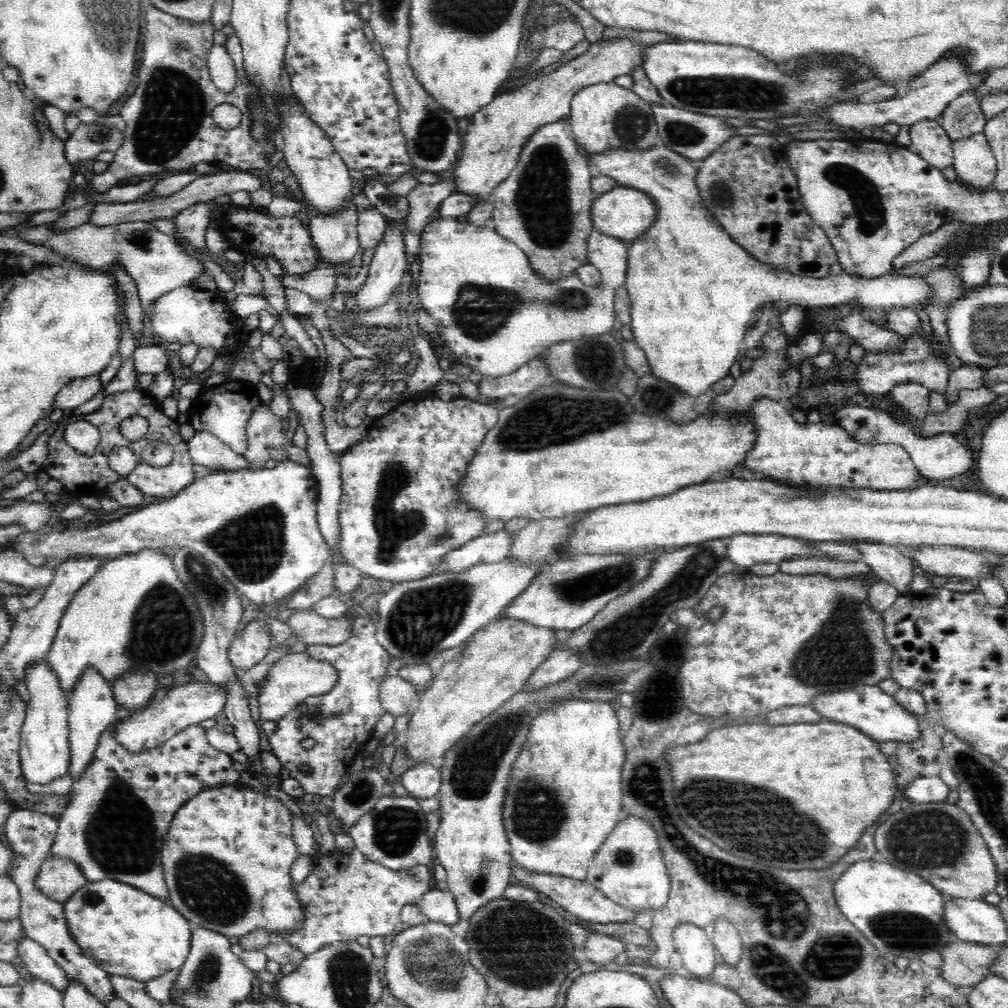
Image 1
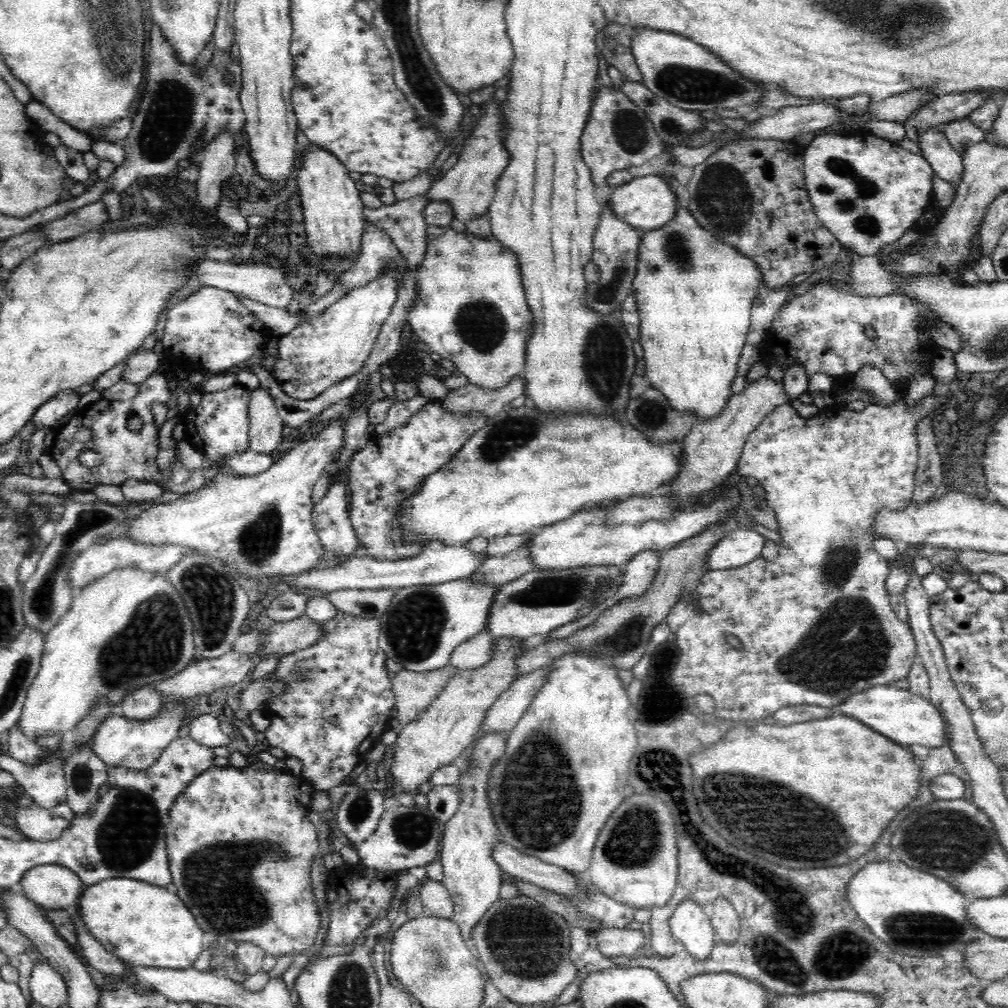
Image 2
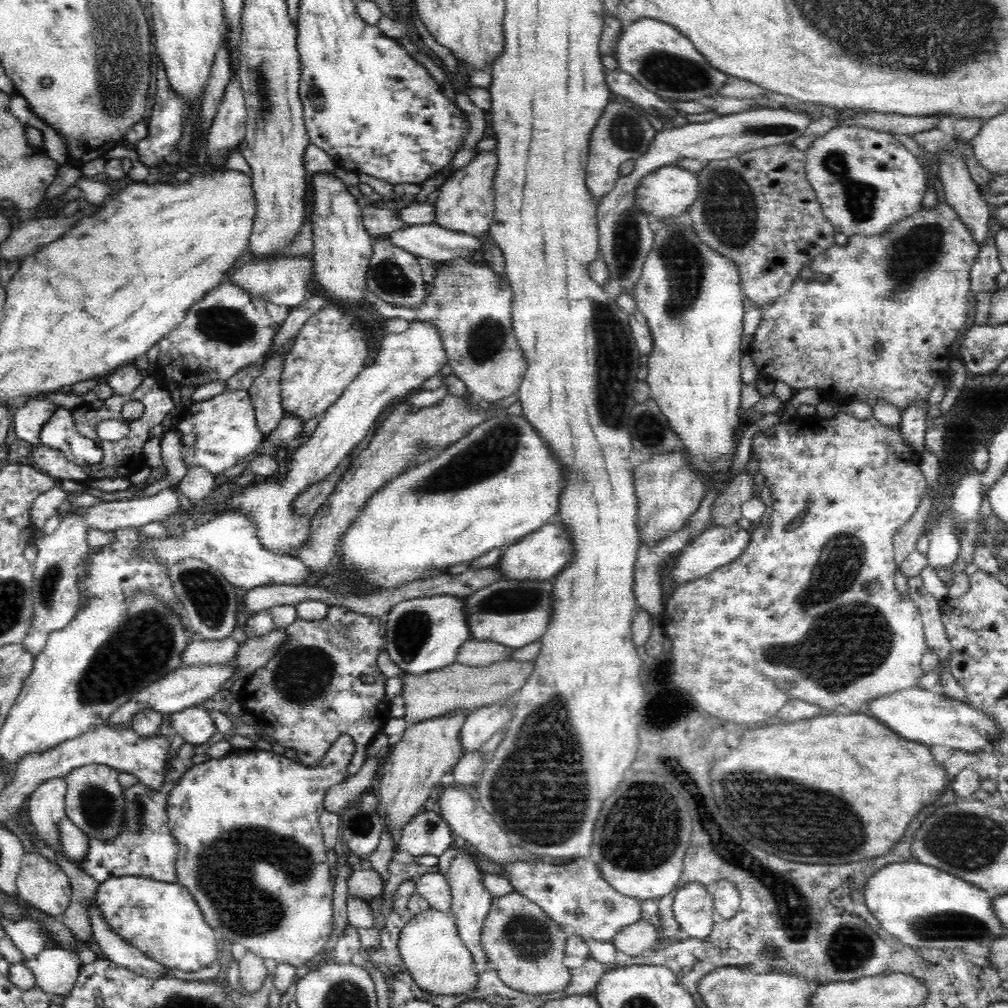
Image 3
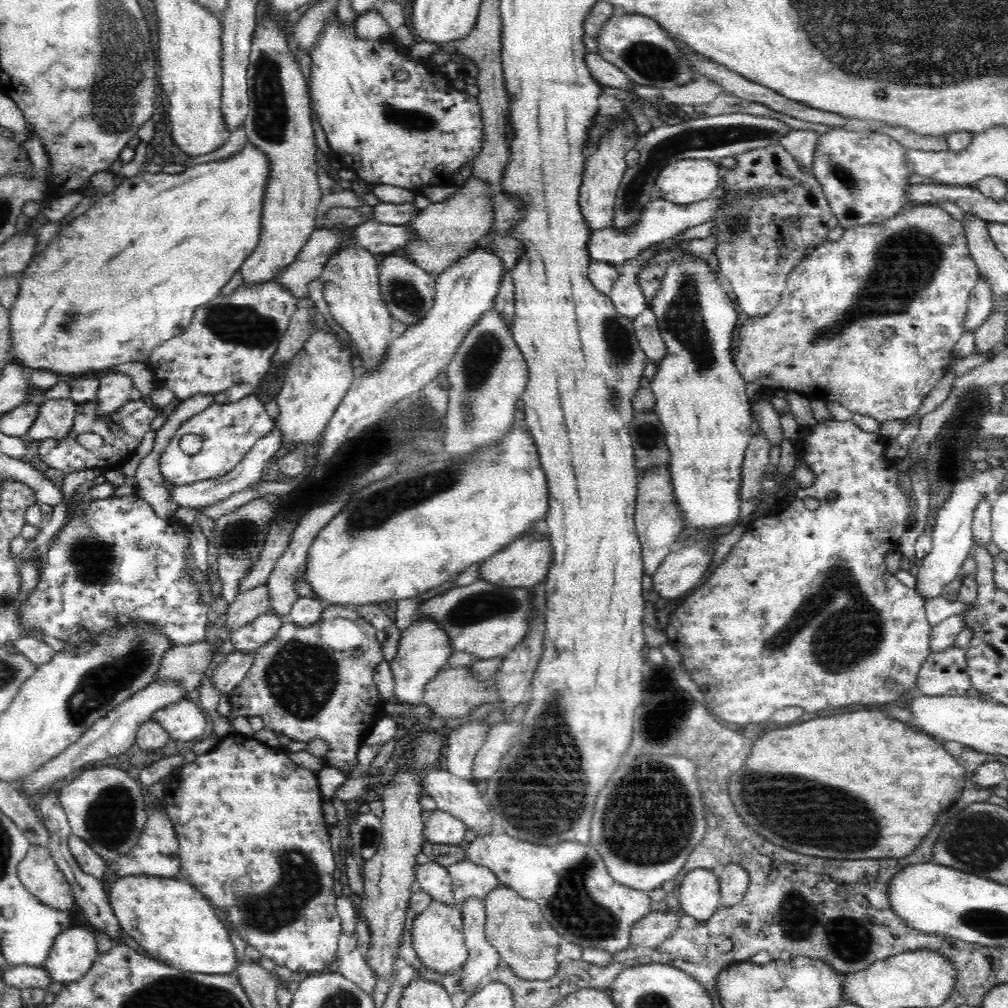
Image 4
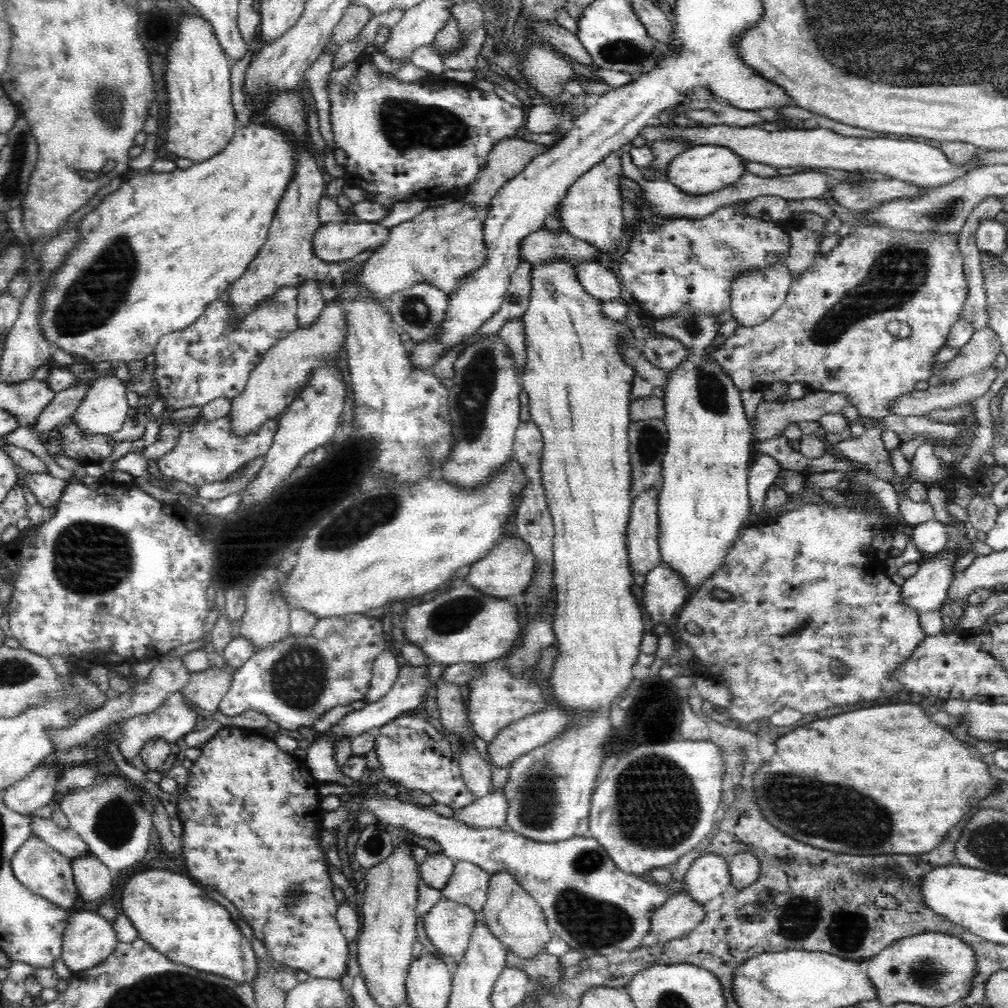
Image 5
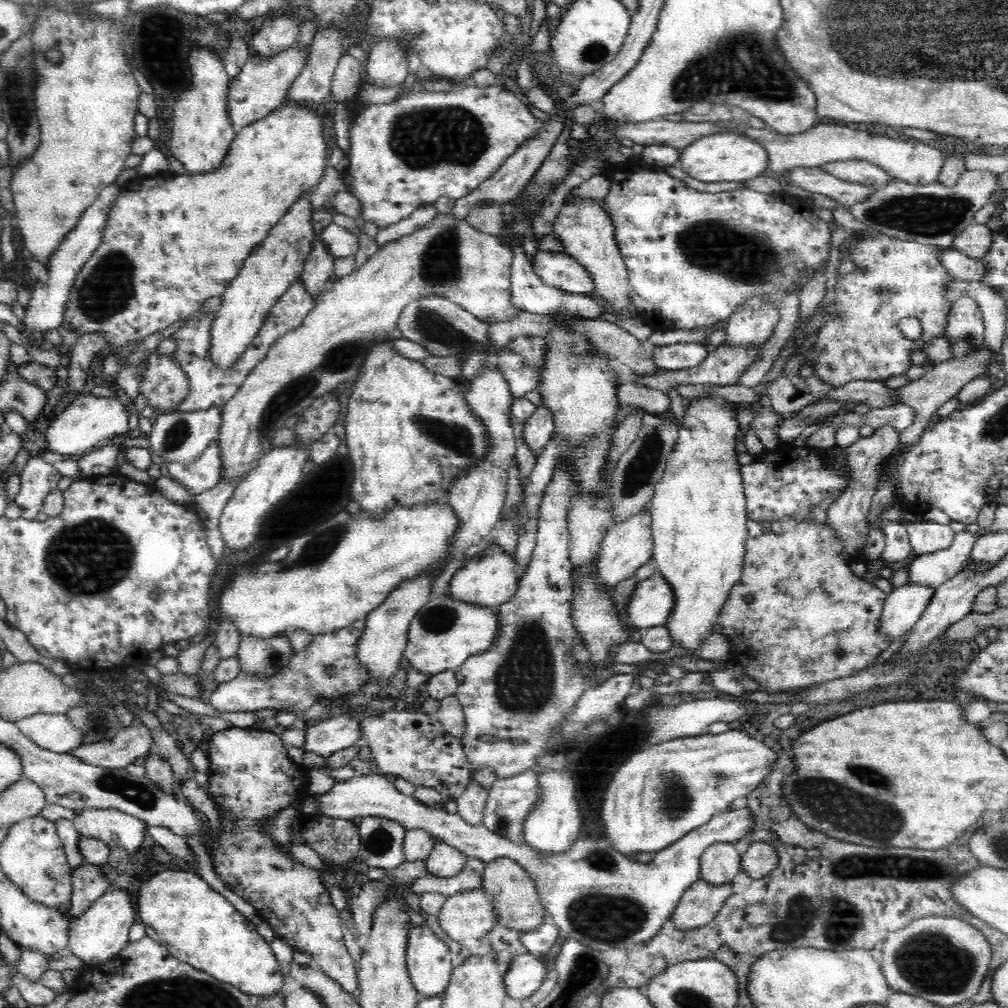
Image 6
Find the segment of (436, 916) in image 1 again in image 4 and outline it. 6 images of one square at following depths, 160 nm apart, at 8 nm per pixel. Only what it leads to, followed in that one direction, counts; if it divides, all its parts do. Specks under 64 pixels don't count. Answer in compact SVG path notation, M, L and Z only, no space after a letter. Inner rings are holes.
M436 863L418 866L415 870L416 887L427 892L432 900L448 905L456 905L453 895L451 876L447 868Z

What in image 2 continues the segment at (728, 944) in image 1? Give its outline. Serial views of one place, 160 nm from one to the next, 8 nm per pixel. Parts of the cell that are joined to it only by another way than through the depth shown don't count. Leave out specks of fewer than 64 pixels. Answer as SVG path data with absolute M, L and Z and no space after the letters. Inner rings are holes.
M718 898L705 906L707 913L712 912L706 917L710 919L716 936L726 943L734 942L740 932L740 920L736 916L736 910L732 908L732 903L728 902L728 899Z

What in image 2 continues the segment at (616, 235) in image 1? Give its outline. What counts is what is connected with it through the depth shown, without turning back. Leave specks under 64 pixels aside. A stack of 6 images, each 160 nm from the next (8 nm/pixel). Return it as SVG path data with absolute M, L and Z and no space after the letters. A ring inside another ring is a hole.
M658 174L634 177L630 182L613 188L613 193L608 200L608 208L616 218L641 232L660 228L672 220L676 214L676 204L678 202L672 191L672 185L668 183L668 179Z

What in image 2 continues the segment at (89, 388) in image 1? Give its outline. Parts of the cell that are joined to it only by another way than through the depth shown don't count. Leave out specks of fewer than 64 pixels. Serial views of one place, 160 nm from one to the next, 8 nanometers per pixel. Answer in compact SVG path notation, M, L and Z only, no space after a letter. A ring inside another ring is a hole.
M65 389L63 392L56 394L32 415L31 420L34 422L34 426L36 428L48 426L52 429L56 420L78 408L77 404L80 396L82 395L76 393L74 389Z

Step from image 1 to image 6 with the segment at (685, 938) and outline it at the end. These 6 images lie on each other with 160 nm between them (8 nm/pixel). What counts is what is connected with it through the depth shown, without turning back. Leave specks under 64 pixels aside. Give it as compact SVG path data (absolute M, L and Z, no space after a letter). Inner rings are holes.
M735 843L711 844L700 858L700 879L712 886L732 883L733 878L743 872L741 856L739 845Z

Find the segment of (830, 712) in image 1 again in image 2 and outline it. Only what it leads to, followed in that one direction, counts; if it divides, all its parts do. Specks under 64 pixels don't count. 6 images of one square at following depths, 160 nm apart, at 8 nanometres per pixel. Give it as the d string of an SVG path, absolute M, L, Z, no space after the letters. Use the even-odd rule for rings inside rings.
M894 684L874 686L852 694L841 701L834 710L838 710L838 714L860 720L860 723L902 746L921 744L934 749L949 744L945 720L940 718L940 711L936 710L930 699L913 693L910 689L895 687Z

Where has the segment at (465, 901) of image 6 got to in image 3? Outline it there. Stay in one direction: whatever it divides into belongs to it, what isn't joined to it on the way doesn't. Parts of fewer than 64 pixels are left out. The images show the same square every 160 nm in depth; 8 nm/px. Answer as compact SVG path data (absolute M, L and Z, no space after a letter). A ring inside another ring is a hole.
M430 908L413 916L400 932L398 951L406 971L410 971L412 979L424 991L455 995L472 990L478 983L479 976L472 968L475 960L460 938L456 919L450 912Z

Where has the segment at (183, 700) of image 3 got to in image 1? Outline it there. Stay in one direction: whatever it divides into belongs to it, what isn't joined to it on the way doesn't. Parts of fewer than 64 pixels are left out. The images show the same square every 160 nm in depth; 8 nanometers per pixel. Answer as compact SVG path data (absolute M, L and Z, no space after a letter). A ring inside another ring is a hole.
M268 619L250 621L236 636L229 650L230 664L246 671L256 666L271 648L271 634L267 631Z

